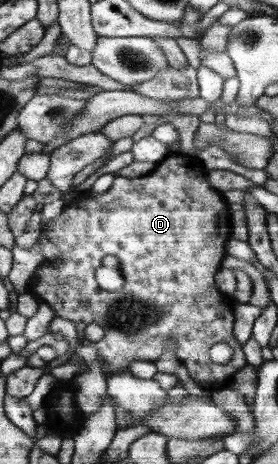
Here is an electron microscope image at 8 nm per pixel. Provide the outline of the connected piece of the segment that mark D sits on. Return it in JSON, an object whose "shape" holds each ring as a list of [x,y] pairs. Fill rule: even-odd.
{"shape":[[[171,156],[165,158],[156,165],[156,168],[150,173],[145,175],[140,175],[138,178],[117,176],[113,180],[111,187],[102,194],[90,195],[85,193],[76,197],[73,202],[71,201],[68,205],[64,206],[60,216],[58,218],[49,222],[46,228],[46,236],[59,248],[61,252],[61,262],[59,264],[53,264],[53,262],[47,262],[47,260],[40,263],[40,266],[35,269],[33,274],[32,283],[30,284],[29,291],[38,299],[38,301],[44,301],[46,304],[50,305],[50,308],[55,312],[56,316],[65,319],[70,319],[74,322],[77,328],[77,335],[79,336],[79,341],[83,345],[94,344],[98,349],[98,353],[102,356],[103,364],[101,366],[102,372],[106,377],[116,370],[128,369],[131,364],[134,364],[136,360],[140,362],[155,362],[162,356],[162,353],[167,349],[165,347],[165,342],[167,338],[173,338],[178,344],[178,352],[176,356],[178,360],[186,366],[186,370],[190,375],[190,378],[196,382],[197,385],[204,389],[209,389],[212,391],[219,391],[224,388],[220,380],[228,378],[230,374],[234,374],[246,366],[246,355],[242,354],[242,344],[240,344],[235,338],[232,338],[232,324],[234,322],[234,314],[232,314],[232,306],[226,304],[228,298],[224,298],[224,294],[218,290],[217,282],[214,282],[214,276],[217,276],[219,272],[220,264],[223,264],[223,260],[226,260],[226,252],[224,252],[224,244],[230,236],[230,220],[231,215],[228,210],[226,210],[226,202],[222,200],[222,196],[210,188],[210,184],[206,182],[206,170],[198,166],[198,160],[196,156]],[[112,254],[120,260],[119,267],[122,276],[124,276],[124,282],[122,288],[115,291],[107,291],[99,288],[99,284],[95,282],[94,271],[102,266],[102,258]],[[88,324],[98,324],[102,326],[105,335],[98,342],[89,342],[84,339],[83,333],[84,328]],[[219,342],[225,342],[228,346],[233,348],[233,355],[230,358],[230,362],[224,366],[216,365],[211,362],[209,350],[214,344]]]}

